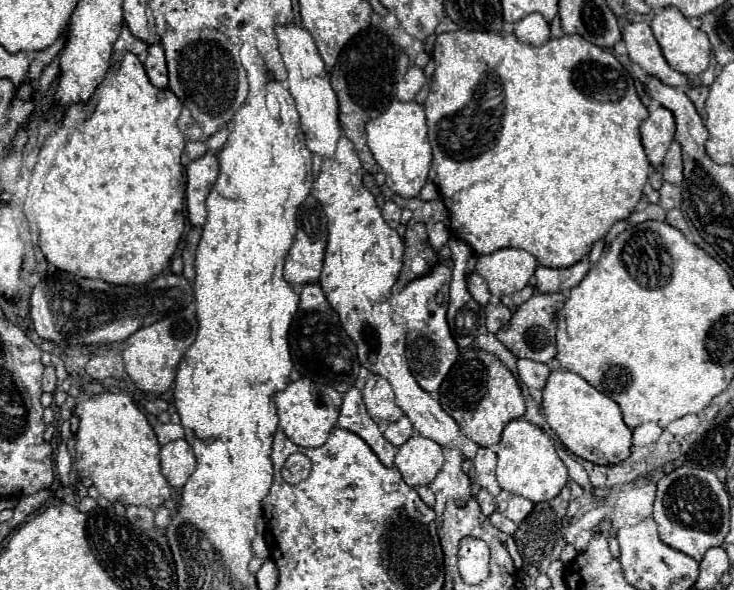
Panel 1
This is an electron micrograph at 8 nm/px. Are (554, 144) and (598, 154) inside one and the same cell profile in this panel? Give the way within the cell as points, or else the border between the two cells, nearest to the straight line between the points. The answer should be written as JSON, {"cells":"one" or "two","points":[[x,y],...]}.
{"cells":"one","points":[[587,147]]}

